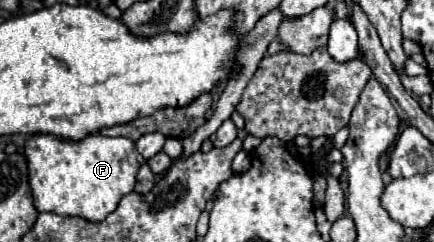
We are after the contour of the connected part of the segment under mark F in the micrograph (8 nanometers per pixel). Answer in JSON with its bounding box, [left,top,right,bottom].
[24,134,144,222]

